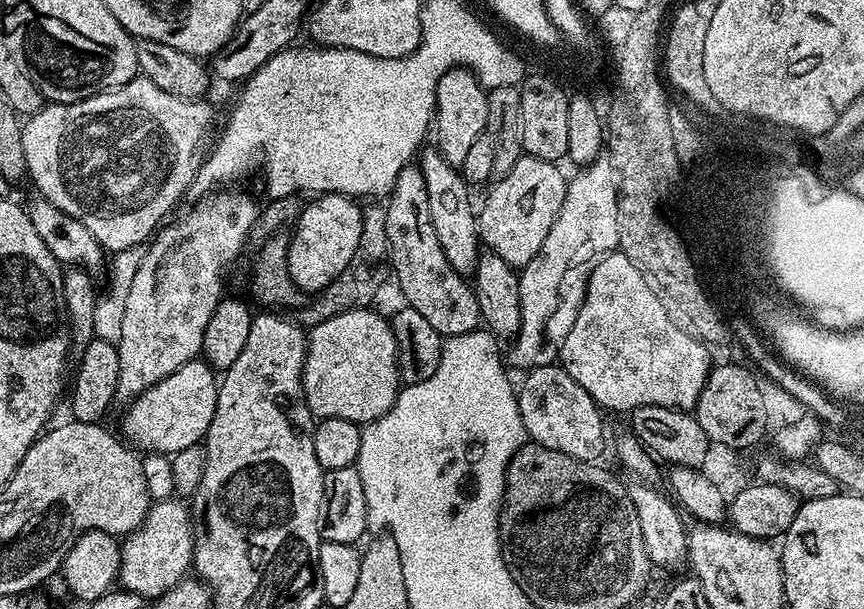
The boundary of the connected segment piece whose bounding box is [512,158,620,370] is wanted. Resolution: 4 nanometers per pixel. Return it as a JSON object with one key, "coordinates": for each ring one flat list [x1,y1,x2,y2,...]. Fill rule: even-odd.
{"coordinates":[[597,158,591,164,579,169,576,177,567,181,568,189,562,202,562,210,558,210,558,218,554,218,554,226,550,226,550,234,546,234,546,242,542,242,542,250,530,258,530,262,519,269,520,309,522,310,522,326,514,337,516,349,512,352,512,360,523,370,531,370,541,364,551,364,557,359,558,348,548,341,548,327,560,308,560,287,564,284,564,275,580,268,583,264,591,265,597,260,619,249,618,206,619,191,617,175,607,158]]}

